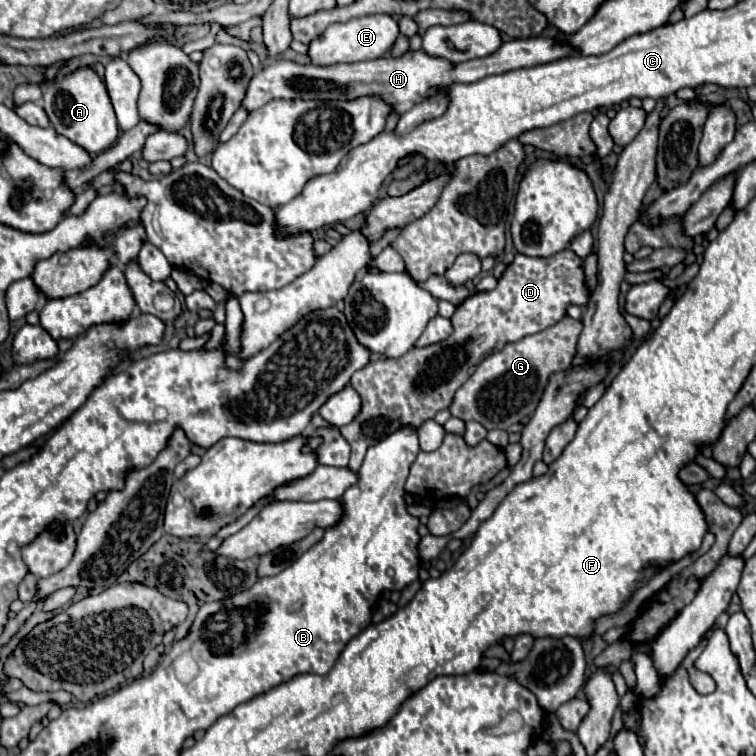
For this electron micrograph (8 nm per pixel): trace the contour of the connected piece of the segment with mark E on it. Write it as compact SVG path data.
M377 13L355 17L347 23L329 25L319 39L309 43L309 57L315 65L335 65L335 63L357 63L385 57L399 37L399 25L391 15Z

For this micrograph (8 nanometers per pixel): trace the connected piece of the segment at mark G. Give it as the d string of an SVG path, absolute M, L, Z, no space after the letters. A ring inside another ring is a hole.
M571 305L567 309L567 315L553 327L531 337L523 337L523 341L505 345L503 351L489 355L457 389L449 407L451 415L463 421L477 421L485 429L509 429L525 415L531 415L545 389L547 377L551 373L569 369L573 363L573 357L577 353L577 339L583 329L581 321L575 319L581 319L581 313L583 309L579 305Z

